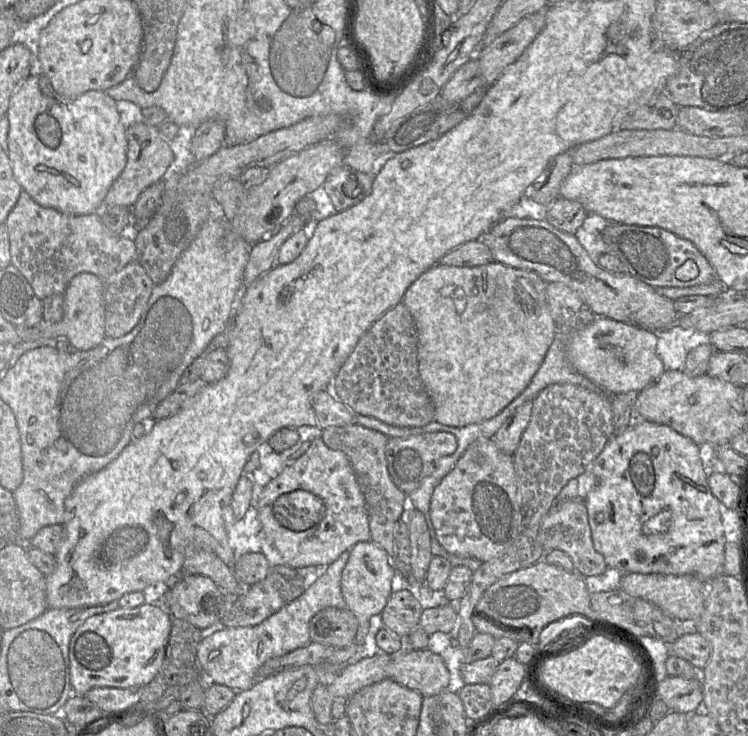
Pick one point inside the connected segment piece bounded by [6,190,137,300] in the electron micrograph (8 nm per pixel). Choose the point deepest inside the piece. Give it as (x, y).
(49, 247)

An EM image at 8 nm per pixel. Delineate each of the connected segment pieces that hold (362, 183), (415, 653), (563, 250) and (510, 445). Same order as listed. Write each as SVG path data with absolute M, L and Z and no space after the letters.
M341 165L330 172L323 186L338 212L363 200L370 193L373 180L373 174Z
M407 648L398 654L390 654L386 677L402 686L419 692L423 697L434 696L454 686L453 678L441 656L425 649Z
M507 217L503 219L502 221L500 221L499 223L495 224L485 235L483 235L482 240L490 248L494 261L513 267L513 268L516 268L516 269L522 269L522 270L534 272L538 276L540 276L540 278L544 280L546 283L559 282L559 283L562 283L568 286L580 296L580 298L584 302L584 307L588 307L596 315L596 317L610 318L610 319L622 322L622 323L638 326L642 329L645 329L651 332L659 333L661 331L667 330L671 328L672 326L674 326L680 316L674 309L674 301L662 295L659 295L653 287L632 277L628 273L617 274L617 273L611 273L609 271L604 270L603 268L601 268L599 265L597 265L591 260L586 250L578 242L576 236L574 236L573 234L569 234L569 233L558 230L557 228L552 226L550 223L548 223L545 218L544 219L534 219L534 218Z
M533 401L519 406L515 412L502 424L493 439L497 447L507 455L513 456L522 436L529 424Z

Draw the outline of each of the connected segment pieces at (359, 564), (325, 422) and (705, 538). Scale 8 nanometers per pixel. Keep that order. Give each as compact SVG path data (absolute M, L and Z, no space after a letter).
M371 540L358 542L349 551L350 557L341 577L341 592L347 609L355 615L358 622L353 642L361 646L392 594L391 581L396 569L386 551Z
M334 379L326 390L319 391L313 396L312 407L321 429L354 424L356 423L354 414L359 414L338 399Z
M634 419L633 423L622 433L613 434L608 440L590 467L594 475L594 485L584 499L594 548L603 555L607 567L616 568L623 575L629 573L692 575L703 580L711 580L714 577L724 575L726 539L721 518L720 501L710 489L699 451L699 445L671 427L643 419Z

